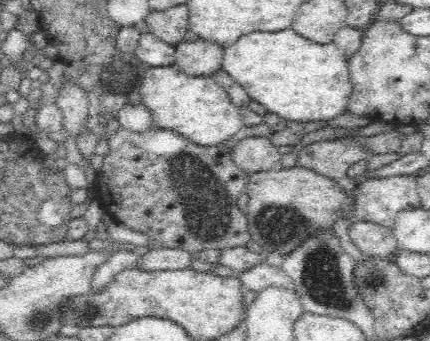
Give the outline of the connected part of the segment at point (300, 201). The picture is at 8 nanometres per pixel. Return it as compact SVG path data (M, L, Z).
M299 165L285 169L260 170L249 173L246 182L248 205L245 214L251 239L261 246L261 254L250 252L246 247L221 249L219 265L233 270L235 276L245 274L245 270L263 264L269 252L291 254L303 240L317 236L319 232L334 232L335 222L348 218L357 222L354 208L354 195L345 192L333 179L307 170Z

